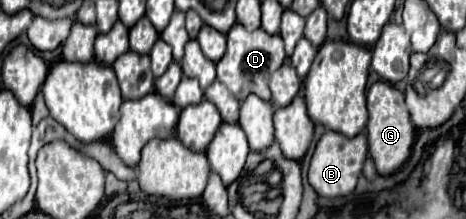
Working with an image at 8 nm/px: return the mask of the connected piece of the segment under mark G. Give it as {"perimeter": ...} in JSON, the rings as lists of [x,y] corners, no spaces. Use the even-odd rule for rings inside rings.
{"perimeter":[[[375,82],[367,94],[367,110],[369,110],[369,122],[367,122],[369,154],[375,162],[377,172],[381,176],[389,176],[397,172],[403,166],[403,162],[409,158],[415,140],[415,126],[409,120],[405,96],[387,82]]]}

